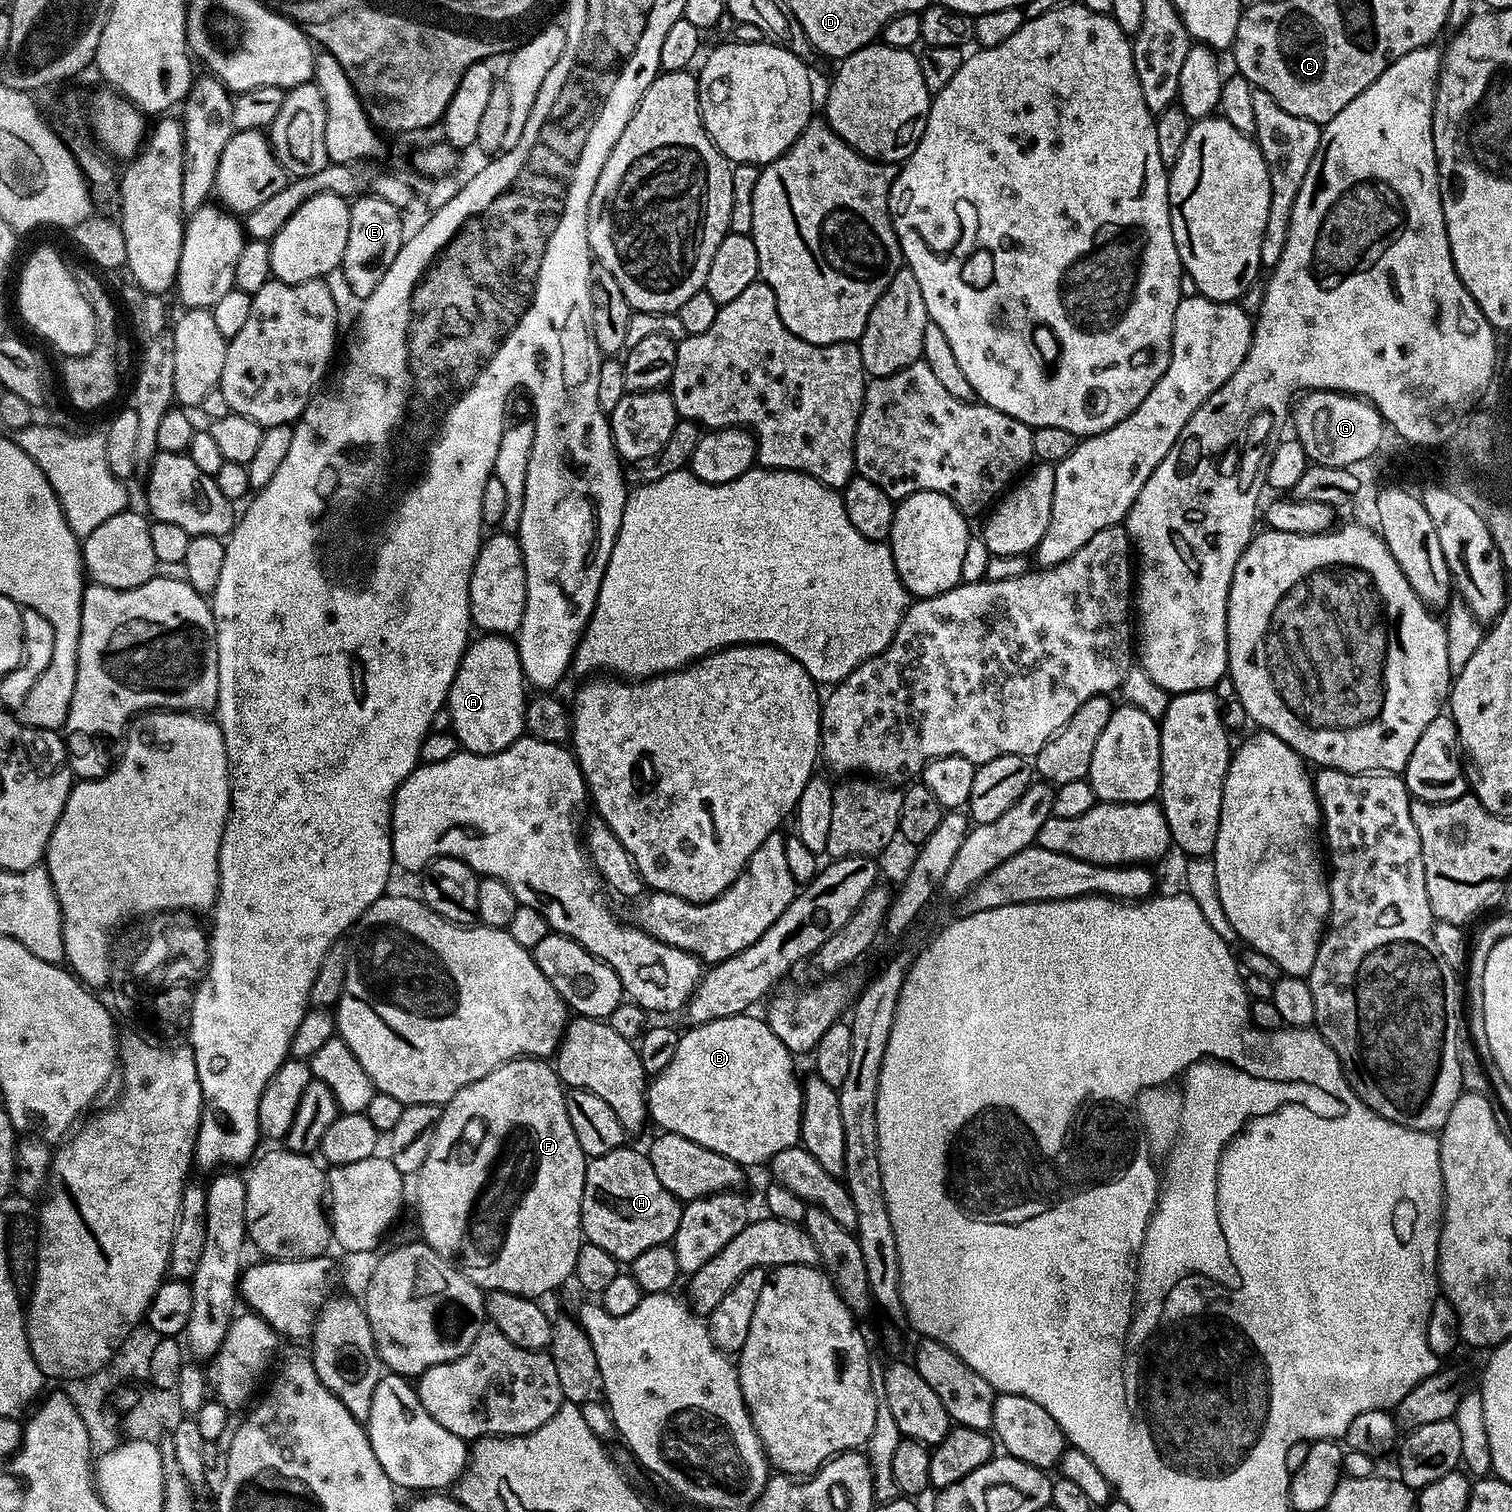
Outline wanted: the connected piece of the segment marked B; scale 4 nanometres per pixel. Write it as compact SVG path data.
M745 1014L743 1016L727 1016L711 1020L705 1024L698 1024L689 1027L678 1042L678 1050L674 1050L674 1058L670 1060L670 1066L666 1066L661 1072L655 1073L651 1077L648 1085L648 1113L651 1123L657 1124L657 1129L674 1134L682 1134L682 1138L690 1138L690 1142L698 1142L698 1146L706 1146L706 1150L714 1150L742 1166L748 1164L767 1165L778 1154L778 1150L794 1148L800 1144L800 1123L802 1122L802 1110L804 1109L804 1090L802 1087L801 1077L796 1077L796 1064L793 1053L780 1039L778 1034L769 1026L767 1019L760 1020L756 1014Z

